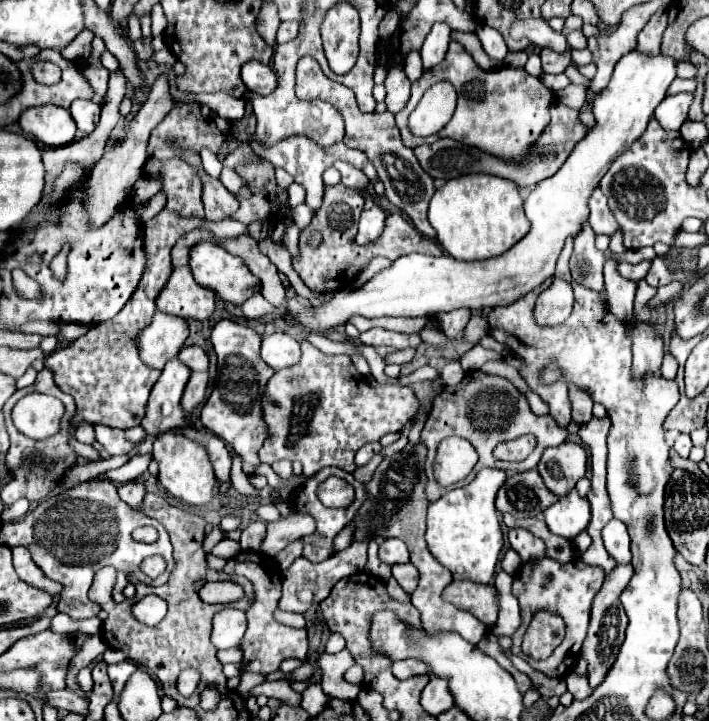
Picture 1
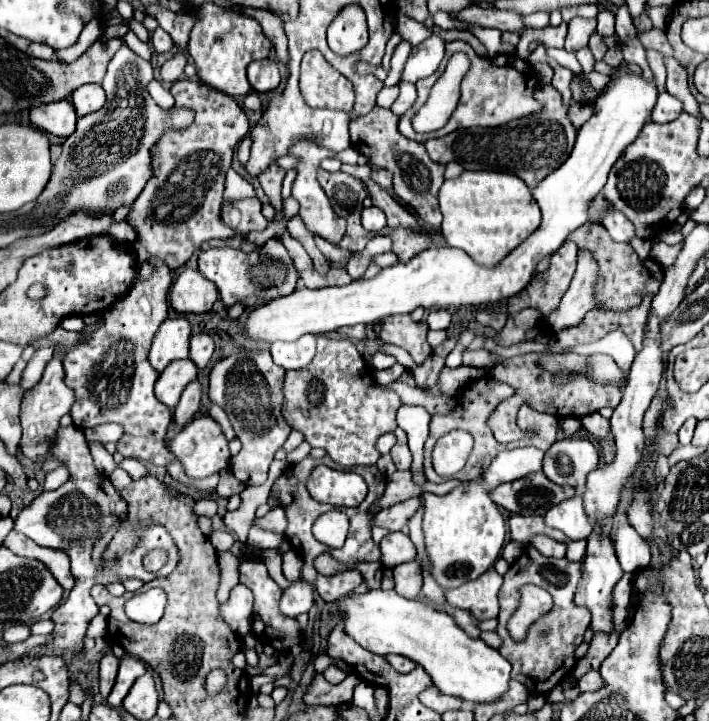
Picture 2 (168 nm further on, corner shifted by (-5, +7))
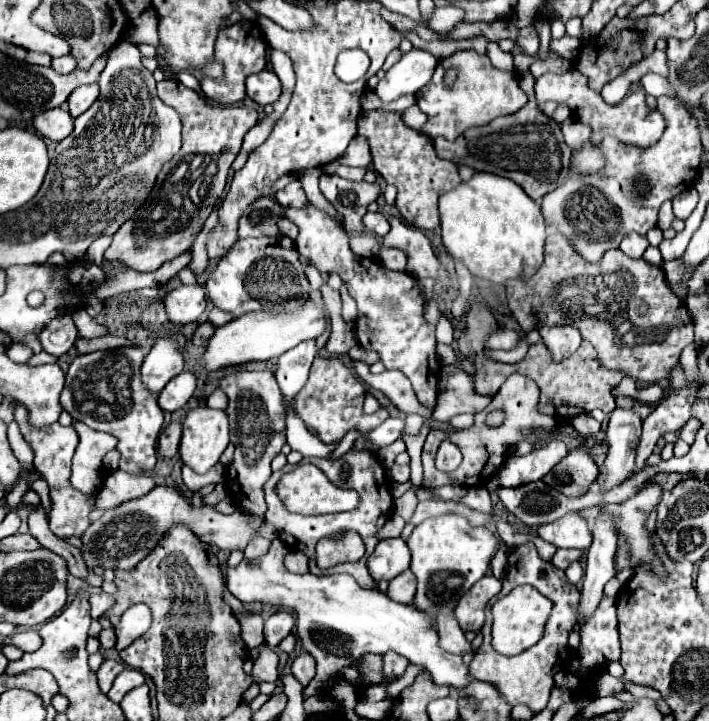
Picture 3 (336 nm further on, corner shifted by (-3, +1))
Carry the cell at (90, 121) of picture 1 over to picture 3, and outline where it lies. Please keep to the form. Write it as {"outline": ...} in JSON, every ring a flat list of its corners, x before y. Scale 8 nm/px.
{"outline":[[90,83,90,85,82,85,78,87,72,97,68,99,68,109,72,117,82,115,86,109,90,109,90,105,98,99,98,83]]}

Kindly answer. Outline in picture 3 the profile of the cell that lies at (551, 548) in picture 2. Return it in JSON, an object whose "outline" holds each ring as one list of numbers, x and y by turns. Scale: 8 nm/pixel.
{"outline":[[558,549,558,551,556,551,556,555,554,555,554,559,552,559,552,563,554,563,558,569,566,571,570,563,580,561,582,553,584,553,582,549]]}

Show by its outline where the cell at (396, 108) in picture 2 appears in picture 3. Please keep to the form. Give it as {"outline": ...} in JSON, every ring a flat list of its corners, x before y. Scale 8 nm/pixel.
{"outline":[[412,105,410,109,404,111,404,121,406,121,406,125,412,127,412,129,422,129,424,123,426,123,426,119,428,119,428,117,418,109,418,105]]}

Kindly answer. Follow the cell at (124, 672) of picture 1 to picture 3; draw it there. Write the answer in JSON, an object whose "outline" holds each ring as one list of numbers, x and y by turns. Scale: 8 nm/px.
{"outline":[[126,667,116,679,114,679,114,685,112,689,108,691,108,697,114,701,114,703,120,703,122,697,132,691,134,687,140,687,144,683,144,675,142,671,136,671,132,667]]}

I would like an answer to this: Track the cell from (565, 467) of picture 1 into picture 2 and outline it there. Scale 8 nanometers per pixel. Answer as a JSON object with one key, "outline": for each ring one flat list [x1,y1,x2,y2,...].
{"outline":[[566,437,556,441,544,455,544,473,558,485,584,491,588,471,598,467,596,447,582,437]]}

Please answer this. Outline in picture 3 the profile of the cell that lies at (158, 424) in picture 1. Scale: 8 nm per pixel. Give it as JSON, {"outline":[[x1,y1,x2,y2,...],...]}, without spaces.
{"outline":[[180,373,166,385,166,389,162,389,162,393,158,395,158,405,164,411,172,413,188,403,194,389,196,389,196,377,192,373]]}

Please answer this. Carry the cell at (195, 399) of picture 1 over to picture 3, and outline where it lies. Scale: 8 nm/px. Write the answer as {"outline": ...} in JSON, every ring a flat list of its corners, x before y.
{"outline":[[180,421,176,423,170,423,164,433,160,435,160,441,158,441,158,453,160,457,164,459,170,459,178,453,178,443,180,443,180,435,182,435,182,425]]}

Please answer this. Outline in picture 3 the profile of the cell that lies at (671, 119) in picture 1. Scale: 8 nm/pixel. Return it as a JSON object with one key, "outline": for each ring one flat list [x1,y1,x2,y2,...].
{"outline":[[576,69,566,71,564,75,556,75,556,73,546,73,536,81,536,101,538,103,546,103,546,101,554,101,554,103,564,103,572,109,572,113,576,115,576,119,584,125,588,125,592,129,592,141,600,143,602,137,612,135,616,139,620,139,622,143,630,143,636,147,652,147,654,141,658,141,664,133,664,117,658,109,648,109,646,104,646,92,643,88,632,91,622,103,618,105,608,105,598,93,590,93,590,89,586,89,586,77,582,77]]}

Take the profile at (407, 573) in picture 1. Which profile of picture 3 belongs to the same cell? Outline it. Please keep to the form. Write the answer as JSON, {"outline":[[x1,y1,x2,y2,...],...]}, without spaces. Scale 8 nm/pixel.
{"outline":[[410,569,394,577,386,591,386,595,398,603,412,603,414,593,416,593,416,577]]}

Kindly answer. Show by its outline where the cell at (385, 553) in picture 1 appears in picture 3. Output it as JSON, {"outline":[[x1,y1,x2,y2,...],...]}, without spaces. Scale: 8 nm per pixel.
{"outline":[[402,537,382,539,374,549,374,553,368,557,368,565,370,575,374,577,376,583,382,579,386,581,394,579,396,575,400,575,410,567,410,551,406,541]]}

